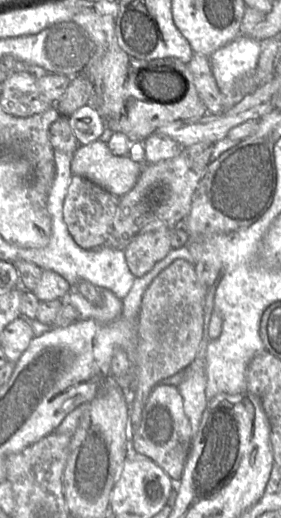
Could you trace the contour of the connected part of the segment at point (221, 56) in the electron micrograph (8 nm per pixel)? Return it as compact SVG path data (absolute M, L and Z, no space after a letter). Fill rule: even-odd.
M243 35L219 48L209 57L216 84L225 97L236 96L234 84L256 69L259 57L260 42Z

